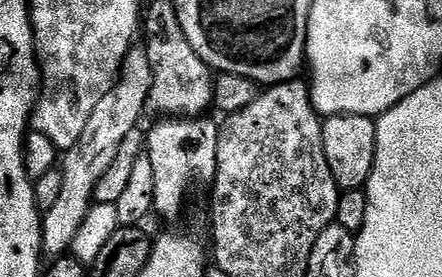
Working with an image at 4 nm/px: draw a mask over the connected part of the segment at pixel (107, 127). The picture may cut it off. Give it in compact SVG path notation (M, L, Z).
M131 48L108 96L104 96L100 104L96 104L92 117L84 128L84 136L80 136L80 140L76 140L76 144L72 144L72 148L61 155L60 169L64 185L60 187L60 196L53 208L48 208L42 214L42 253L47 259L61 258L71 249L76 232L80 231L81 224L91 210L100 176L104 176L104 172L108 172L112 165L112 160L116 160L116 152L124 136L139 129L138 121L141 120L142 113L147 113L153 79L145 49Z

